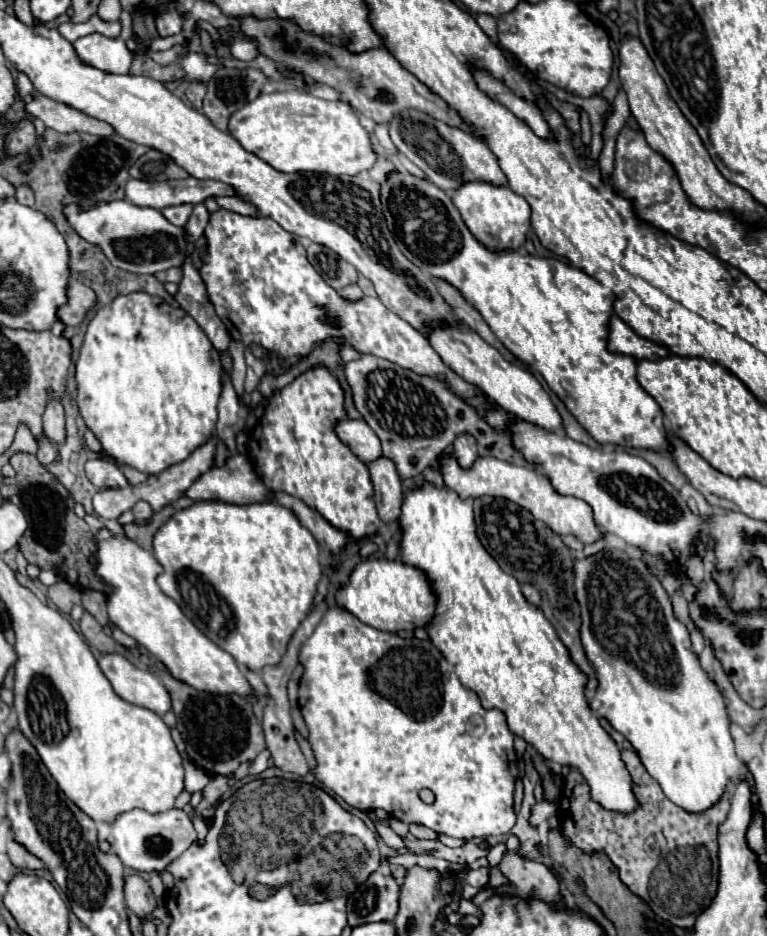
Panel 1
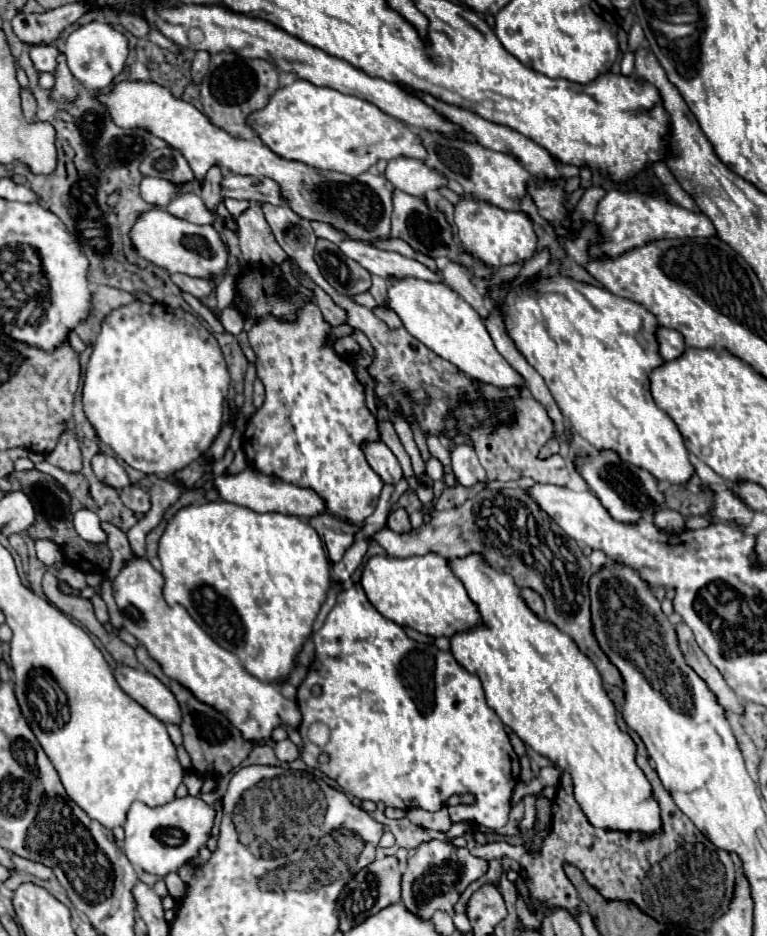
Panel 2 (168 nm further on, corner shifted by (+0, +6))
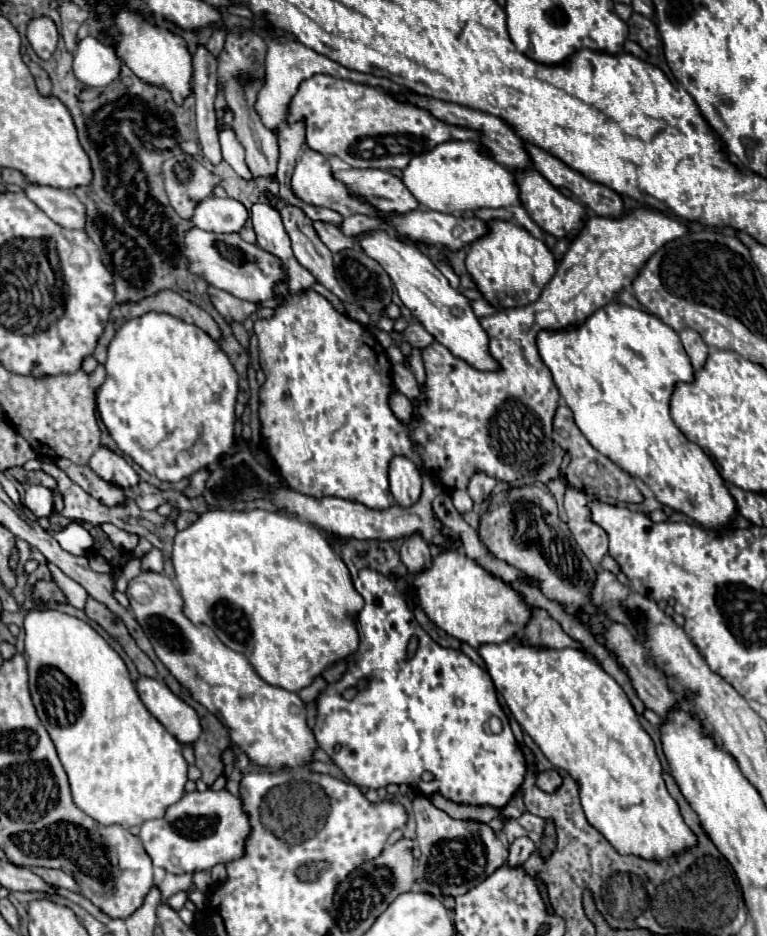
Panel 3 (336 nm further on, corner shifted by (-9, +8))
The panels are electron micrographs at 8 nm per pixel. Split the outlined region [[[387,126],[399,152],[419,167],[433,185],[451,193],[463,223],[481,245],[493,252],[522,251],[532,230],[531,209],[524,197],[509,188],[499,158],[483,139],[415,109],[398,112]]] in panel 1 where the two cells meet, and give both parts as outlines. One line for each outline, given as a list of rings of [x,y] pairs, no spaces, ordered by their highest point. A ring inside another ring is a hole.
[[[415,109],[398,112],[387,126],[390,139],[399,152],[419,167],[427,180],[439,189],[451,193],[461,187],[461,184],[471,182],[509,187],[508,179],[499,166],[499,158],[480,137],[462,131],[461,128],[449,127],[443,121],[433,119],[432,115]]]
[[[471,182],[461,184],[451,192],[453,205],[461,214],[465,226],[481,245],[493,252],[508,249],[522,251],[523,245],[532,230],[531,209],[521,195],[516,195],[509,187],[496,187],[496,184]]]

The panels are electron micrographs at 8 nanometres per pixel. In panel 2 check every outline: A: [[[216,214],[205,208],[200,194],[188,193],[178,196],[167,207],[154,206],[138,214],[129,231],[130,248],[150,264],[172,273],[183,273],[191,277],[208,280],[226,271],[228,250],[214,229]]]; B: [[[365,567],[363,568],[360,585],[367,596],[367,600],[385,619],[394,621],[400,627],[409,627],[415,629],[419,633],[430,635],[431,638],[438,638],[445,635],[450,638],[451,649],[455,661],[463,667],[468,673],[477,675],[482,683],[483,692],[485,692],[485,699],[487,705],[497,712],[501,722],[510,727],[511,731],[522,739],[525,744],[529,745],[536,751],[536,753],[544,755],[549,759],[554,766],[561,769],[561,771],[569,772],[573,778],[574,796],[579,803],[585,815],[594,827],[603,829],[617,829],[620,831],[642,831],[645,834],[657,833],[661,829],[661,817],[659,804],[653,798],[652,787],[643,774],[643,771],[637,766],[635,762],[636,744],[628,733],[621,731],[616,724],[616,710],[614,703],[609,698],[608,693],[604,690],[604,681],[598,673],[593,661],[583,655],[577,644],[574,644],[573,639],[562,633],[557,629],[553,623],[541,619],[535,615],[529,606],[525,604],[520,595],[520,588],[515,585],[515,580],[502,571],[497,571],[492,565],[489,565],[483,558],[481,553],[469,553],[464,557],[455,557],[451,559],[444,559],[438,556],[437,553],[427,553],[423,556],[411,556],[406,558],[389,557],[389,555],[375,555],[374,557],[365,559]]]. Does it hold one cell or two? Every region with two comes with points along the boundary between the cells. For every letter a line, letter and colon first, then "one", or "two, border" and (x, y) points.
A: two, border (163, 208), (179, 218), (196, 224), (212, 224)
B: two, border (448, 560), (450, 570), (476, 606), (479, 618), (477, 624), (455, 632), (449, 637)

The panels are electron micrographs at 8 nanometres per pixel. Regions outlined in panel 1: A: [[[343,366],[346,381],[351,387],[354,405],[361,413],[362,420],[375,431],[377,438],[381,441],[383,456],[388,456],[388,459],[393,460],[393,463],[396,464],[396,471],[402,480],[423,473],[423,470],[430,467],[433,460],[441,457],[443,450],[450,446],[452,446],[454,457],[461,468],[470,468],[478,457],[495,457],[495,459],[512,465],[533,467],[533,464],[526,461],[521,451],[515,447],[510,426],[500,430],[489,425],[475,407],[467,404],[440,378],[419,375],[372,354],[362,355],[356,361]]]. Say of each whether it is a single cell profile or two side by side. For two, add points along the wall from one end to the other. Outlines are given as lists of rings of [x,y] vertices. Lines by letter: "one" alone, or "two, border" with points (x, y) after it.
A: two, border (452, 446), (452, 443), (461, 434), (470, 434), (477, 445), (478, 456)

